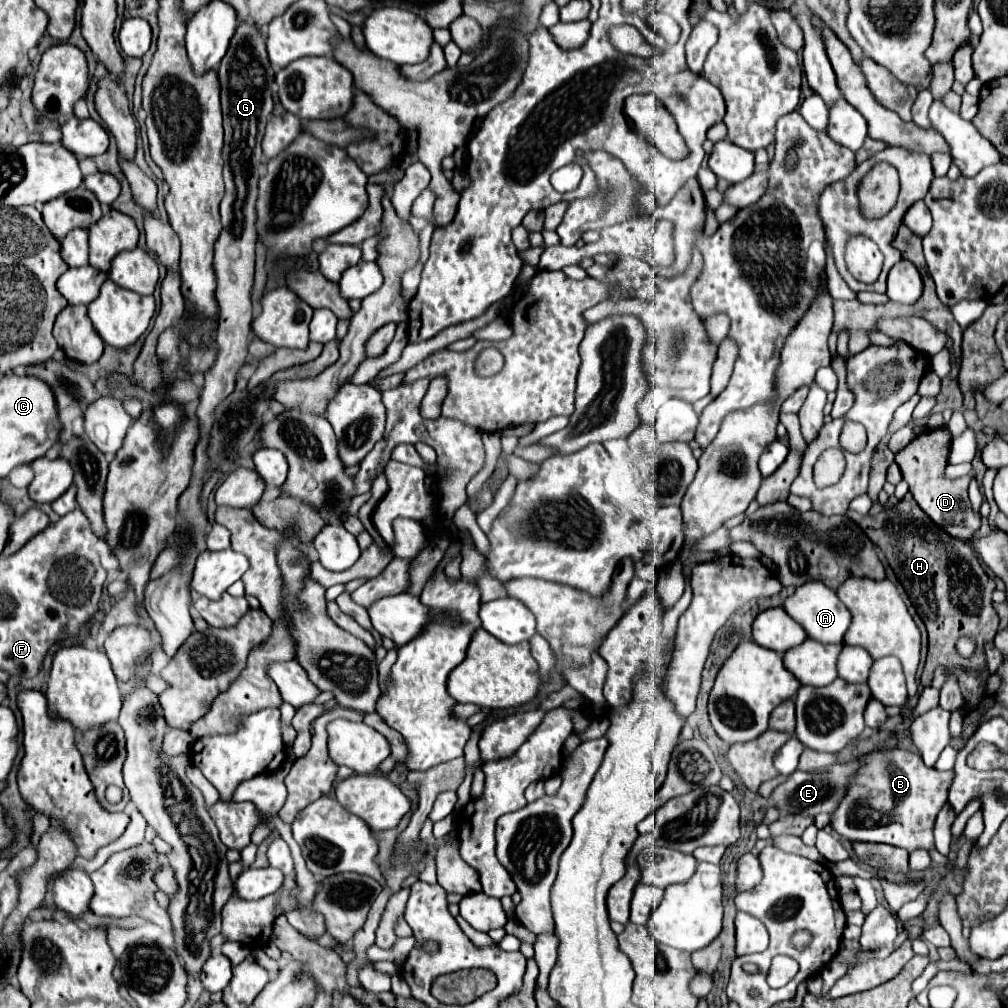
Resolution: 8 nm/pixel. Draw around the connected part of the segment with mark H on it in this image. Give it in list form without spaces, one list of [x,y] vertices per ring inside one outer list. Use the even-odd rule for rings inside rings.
[[[907,492],[897,506],[885,508],[873,518],[869,514],[861,516],[853,510],[849,510],[847,516],[863,528],[875,546],[881,548],[917,614],[927,626],[929,654],[921,674],[921,684],[931,686],[937,666],[945,666],[947,670],[981,670],[985,666],[983,644],[993,640],[999,628],[999,618],[995,618],[997,612],[991,600],[995,580],[983,570],[977,554],[967,546],[967,542],[949,536],[943,528],[931,522],[931,518],[917,506],[911,492]],[[963,636],[975,640],[975,652],[969,658],[959,656],[955,648],[957,640]]]

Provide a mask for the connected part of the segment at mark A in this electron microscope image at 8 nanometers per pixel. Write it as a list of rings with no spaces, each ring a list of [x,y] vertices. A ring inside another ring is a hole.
[[[815,580],[805,582],[805,586],[799,586],[795,594],[785,600],[783,608],[795,622],[799,622],[805,628],[811,640],[819,640],[825,644],[843,642],[843,634],[851,624],[851,612],[847,610],[847,606],[837,598],[833,590],[829,590],[823,582],[815,582]]]

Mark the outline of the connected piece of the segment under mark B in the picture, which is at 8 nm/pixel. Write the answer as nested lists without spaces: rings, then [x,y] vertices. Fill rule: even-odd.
[[[899,748],[883,752],[871,750],[859,756],[857,762],[859,762],[857,774],[849,778],[849,786],[843,800],[831,812],[831,828],[851,842],[885,842],[891,846],[905,848],[909,853],[915,851],[915,848],[925,848],[928,853],[935,849],[933,836],[935,816],[947,802],[953,772],[939,772],[935,768],[927,768],[919,754]],[[889,810],[893,814],[907,818],[883,824],[883,818],[891,816]]]

